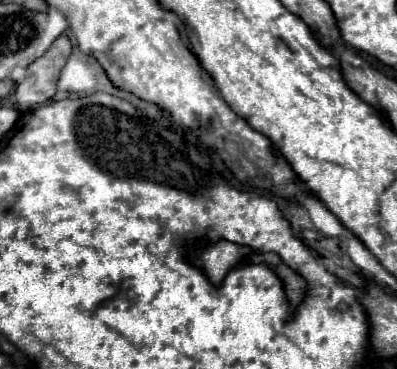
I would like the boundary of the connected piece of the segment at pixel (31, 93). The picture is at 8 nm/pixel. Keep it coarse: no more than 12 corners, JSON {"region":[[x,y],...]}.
{"region":[[58,36],[28,66],[16,84],[20,112],[56,94],[62,66],[72,52],[70,38]]}

